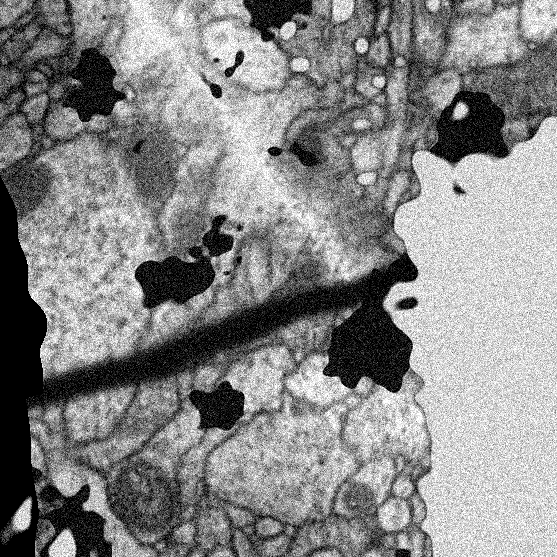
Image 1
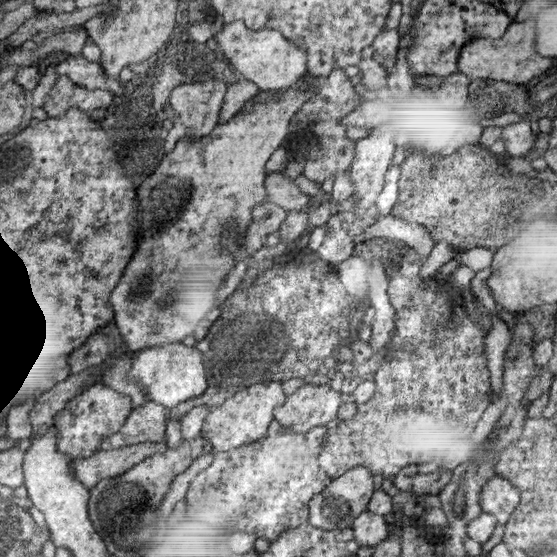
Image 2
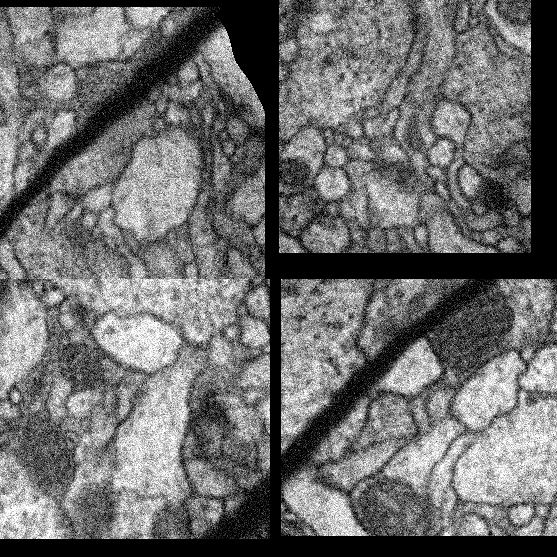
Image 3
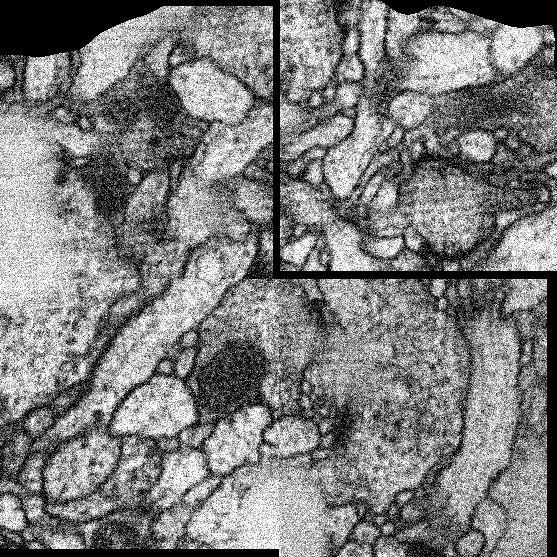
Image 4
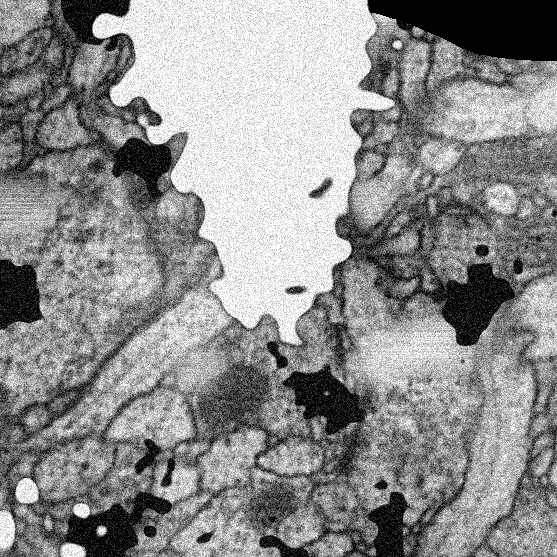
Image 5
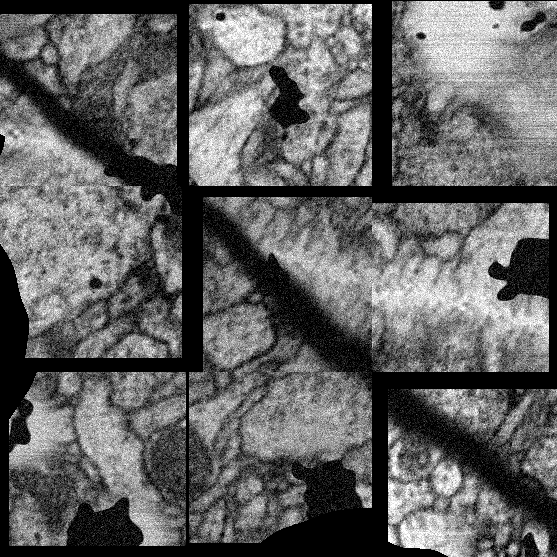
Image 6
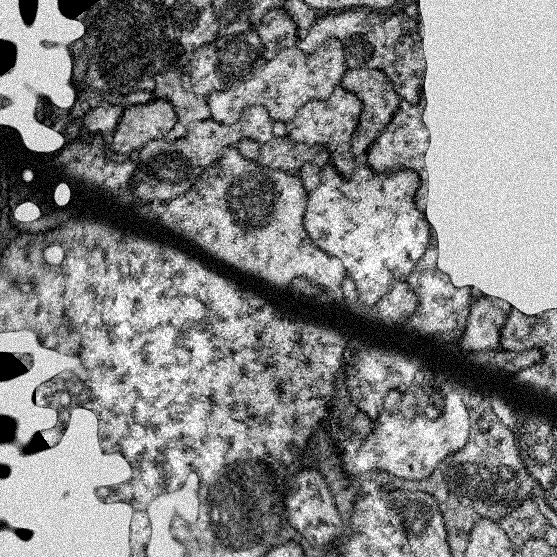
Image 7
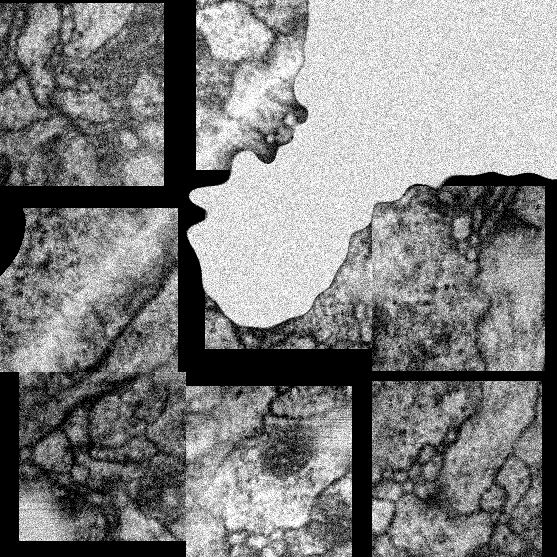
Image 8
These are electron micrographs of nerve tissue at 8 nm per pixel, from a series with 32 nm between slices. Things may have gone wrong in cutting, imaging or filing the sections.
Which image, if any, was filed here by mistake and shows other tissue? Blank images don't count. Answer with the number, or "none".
7

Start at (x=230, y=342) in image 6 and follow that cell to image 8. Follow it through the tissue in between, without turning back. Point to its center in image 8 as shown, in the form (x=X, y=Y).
(x=209, y=342)

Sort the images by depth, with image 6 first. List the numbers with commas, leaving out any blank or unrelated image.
6, 2, 3, 1, 4, 5, 8

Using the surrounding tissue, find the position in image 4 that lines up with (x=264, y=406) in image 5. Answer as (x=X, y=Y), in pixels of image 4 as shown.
(x=263, y=381)

